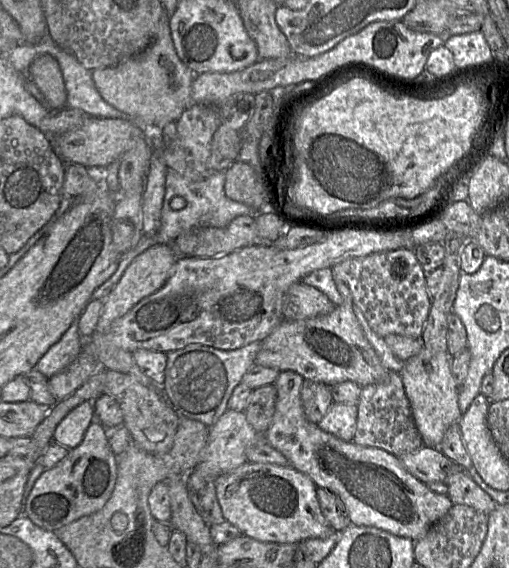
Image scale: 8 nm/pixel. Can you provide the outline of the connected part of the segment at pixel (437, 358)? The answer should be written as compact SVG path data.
M423 349L404 362L400 375L424 446L438 448L447 429L459 424L462 416L458 405L459 387L451 373L451 357L448 352Z

